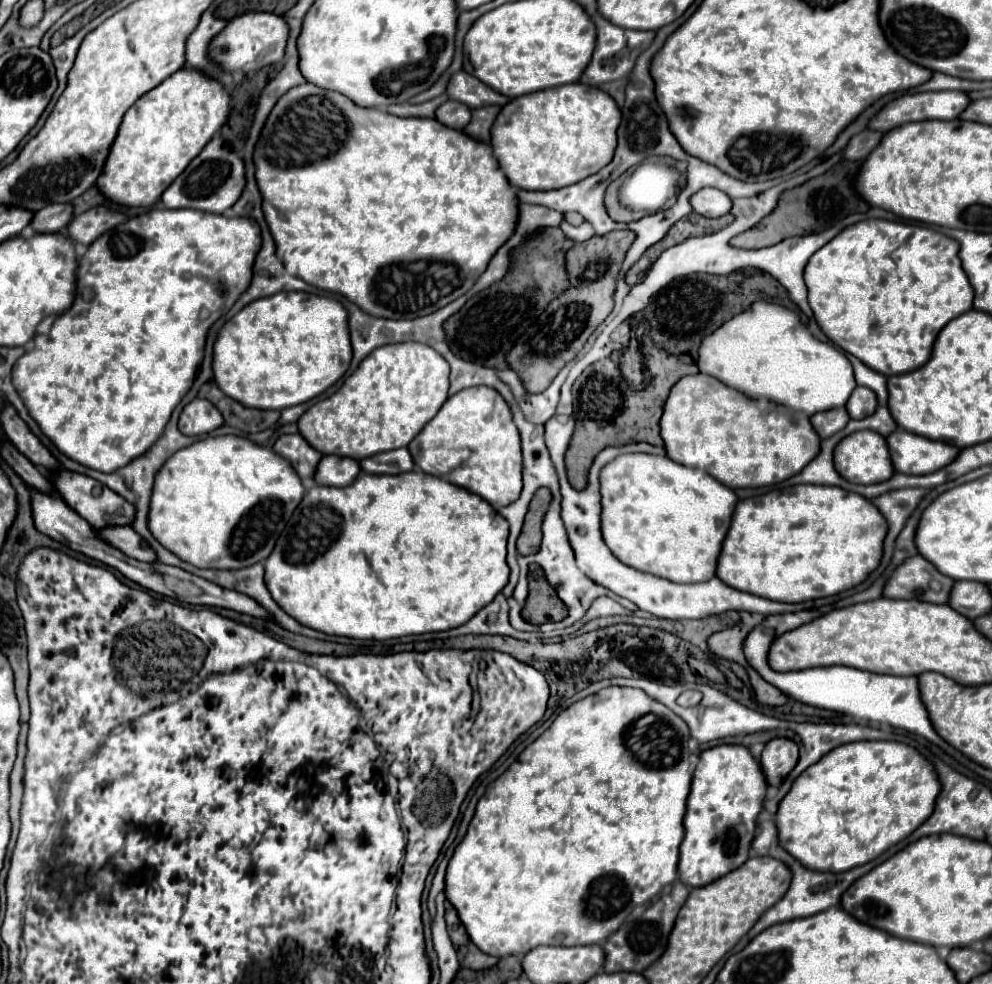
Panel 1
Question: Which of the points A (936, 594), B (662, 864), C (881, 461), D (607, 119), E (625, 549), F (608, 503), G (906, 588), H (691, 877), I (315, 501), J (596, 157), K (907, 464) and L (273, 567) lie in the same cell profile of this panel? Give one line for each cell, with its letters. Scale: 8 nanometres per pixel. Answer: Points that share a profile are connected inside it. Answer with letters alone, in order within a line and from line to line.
A G
B
C
D J
E F
H
I L
K

